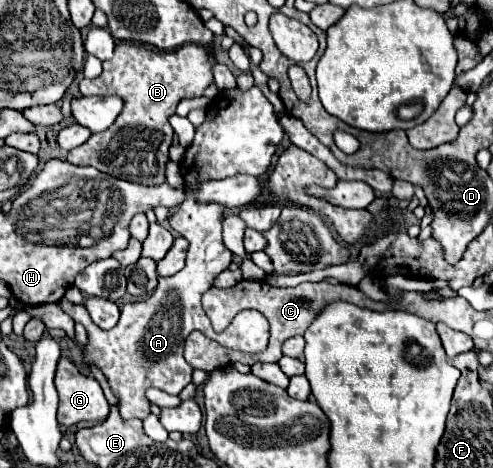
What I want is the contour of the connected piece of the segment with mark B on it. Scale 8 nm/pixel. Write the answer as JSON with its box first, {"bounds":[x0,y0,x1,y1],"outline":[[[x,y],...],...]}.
{"bounds":[67,43,213,183],"outline":[[[117,43],[113,59],[103,61],[103,73],[97,79],[83,79],[79,89],[81,95],[121,95],[125,99],[125,111],[107,131],[91,135],[87,143],[69,151],[67,161],[73,165],[97,167],[129,183],[165,183],[167,151],[173,141],[169,115],[175,113],[181,99],[201,97],[211,83],[213,63],[203,45],[187,43],[173,51],[155,51],[143,45]]]}

